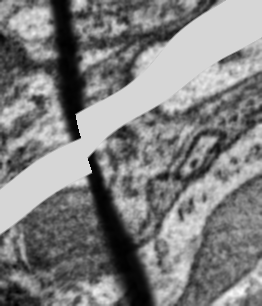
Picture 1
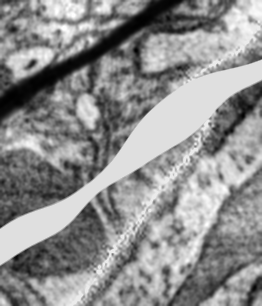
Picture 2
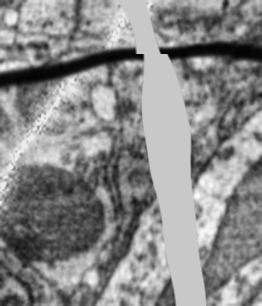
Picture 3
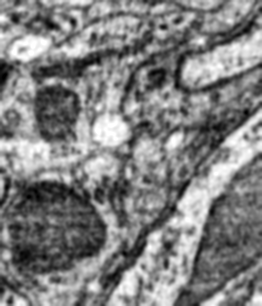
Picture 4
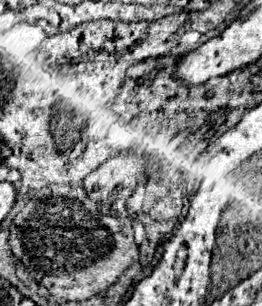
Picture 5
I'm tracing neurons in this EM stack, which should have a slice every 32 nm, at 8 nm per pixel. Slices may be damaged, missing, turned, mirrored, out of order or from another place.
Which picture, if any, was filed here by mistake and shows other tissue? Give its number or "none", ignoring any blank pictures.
none

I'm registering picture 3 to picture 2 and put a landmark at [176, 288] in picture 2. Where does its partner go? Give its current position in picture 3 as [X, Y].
[164, 279]

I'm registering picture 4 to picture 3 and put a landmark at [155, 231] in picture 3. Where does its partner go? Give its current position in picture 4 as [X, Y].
[164, 248]

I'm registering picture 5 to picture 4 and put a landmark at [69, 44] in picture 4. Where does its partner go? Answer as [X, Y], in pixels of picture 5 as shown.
[58, 38]

